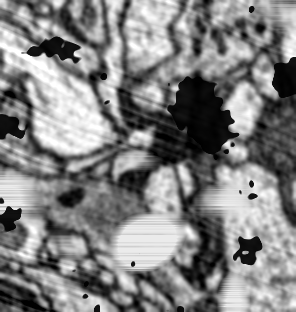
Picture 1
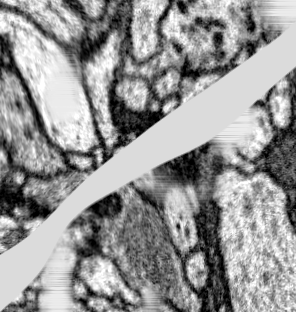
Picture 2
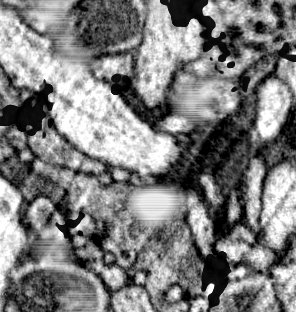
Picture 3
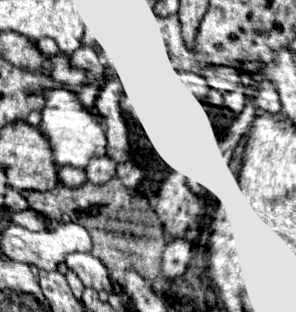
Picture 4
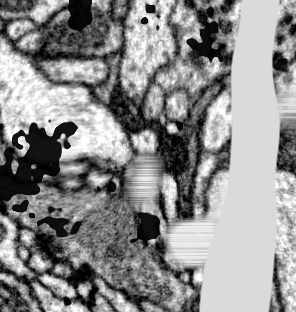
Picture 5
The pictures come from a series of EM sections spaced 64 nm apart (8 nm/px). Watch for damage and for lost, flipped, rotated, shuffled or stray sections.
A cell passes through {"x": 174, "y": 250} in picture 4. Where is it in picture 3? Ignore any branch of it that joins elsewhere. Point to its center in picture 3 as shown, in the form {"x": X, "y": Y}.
{"x": 238, "y": 245}

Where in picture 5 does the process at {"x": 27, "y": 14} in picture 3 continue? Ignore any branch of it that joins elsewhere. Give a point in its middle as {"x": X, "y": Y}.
{"x": 15, "y": 29}

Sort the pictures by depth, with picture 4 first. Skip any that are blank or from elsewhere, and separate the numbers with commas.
4, 2, 1, 5, 3

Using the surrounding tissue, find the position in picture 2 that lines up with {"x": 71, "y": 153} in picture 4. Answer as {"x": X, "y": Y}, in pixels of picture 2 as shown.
{"x": 64, "y": 133}

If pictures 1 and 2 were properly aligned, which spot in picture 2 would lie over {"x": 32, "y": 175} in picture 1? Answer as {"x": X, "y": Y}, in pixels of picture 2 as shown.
{"x": 53, "y": 178}

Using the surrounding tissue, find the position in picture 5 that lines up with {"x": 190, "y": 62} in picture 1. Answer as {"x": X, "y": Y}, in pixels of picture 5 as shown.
{"x": 179, "y": 65}

